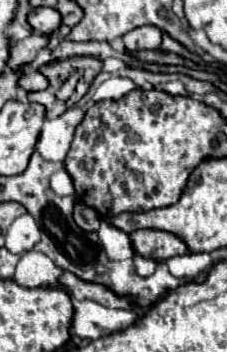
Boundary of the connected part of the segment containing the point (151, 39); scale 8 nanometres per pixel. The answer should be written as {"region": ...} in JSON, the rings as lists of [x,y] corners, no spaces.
{"region":[[[139,26],[131,32],[127,32],[123,36],[123,42],[129,52],[137,52],[137,50],[145,50],[145,48],[159,48],[161,38],[163,38],[163,32],[157,26]]]}

